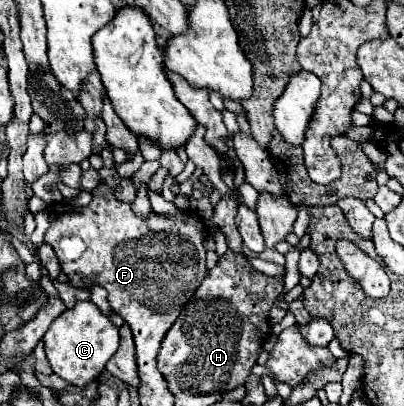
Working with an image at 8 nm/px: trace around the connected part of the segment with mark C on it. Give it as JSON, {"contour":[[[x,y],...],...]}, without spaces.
{"contour":[[[77,301],[73,309],[67,309],[51,323],[47,333],[43,335],[43,343],[45,343],[45,355],[51,363],[53,373],[69,381],[71,385],[83,389],[89,381],[93,381],[105,369],[105,363],[117,351],[119,331],[109,321],[109,317],[105,317],[97,309],[95,303]]]}

